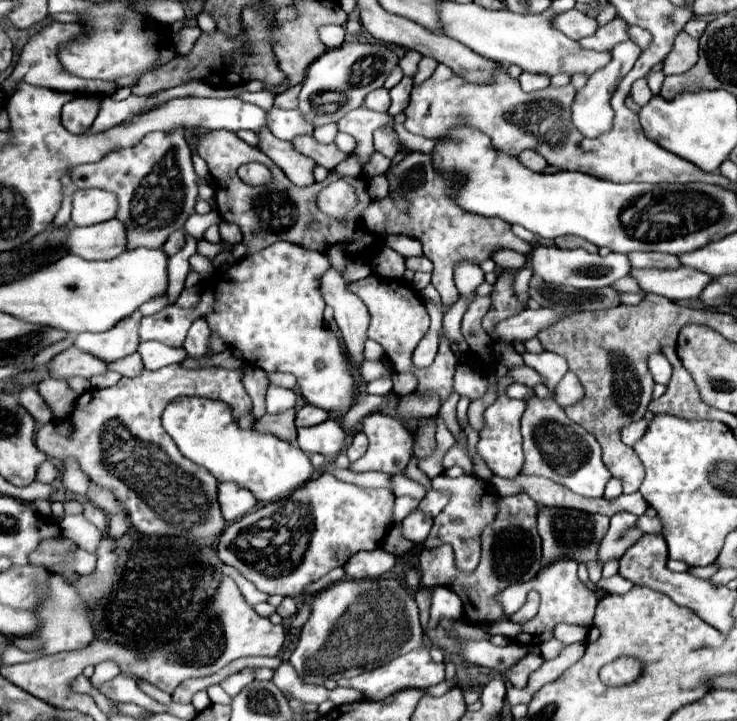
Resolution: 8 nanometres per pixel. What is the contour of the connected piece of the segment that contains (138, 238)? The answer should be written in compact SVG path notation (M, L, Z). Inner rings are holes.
M184 129L172 131L172 133L148 133L136 147L118 149L118 151L112 151L110 155L106 155L104 159L100 159L98 163L86 163L86 165L74 167L70 177L78 189L88 189L88 187L98 189L100 185L104 185L100 189L114 191L114 195L118 197L116 219L120 219L120 223L124 223L124 227L128 227L128 247L126 247L128 251L138 249L138 247L160 249L164 245L164 241L168 239L168 235L172 231L182 229L186 219L194 213L200 177L194 173L190 155L192 155L192 151L184 139Z

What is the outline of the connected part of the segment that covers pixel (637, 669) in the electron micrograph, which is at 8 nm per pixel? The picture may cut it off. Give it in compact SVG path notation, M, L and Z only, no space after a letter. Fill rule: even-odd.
M618 657L616 661L608 663L600 671L600 679L604 685L620 687L634 683L642 675L642 663L636 657Z

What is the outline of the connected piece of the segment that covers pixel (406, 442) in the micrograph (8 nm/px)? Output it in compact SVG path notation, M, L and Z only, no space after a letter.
M366 415L362 431L368 437L368 451L356 463L350 463L352 471L382 471L394 475L406 469L412 457L414 435L406 431L400 421L386 415Z

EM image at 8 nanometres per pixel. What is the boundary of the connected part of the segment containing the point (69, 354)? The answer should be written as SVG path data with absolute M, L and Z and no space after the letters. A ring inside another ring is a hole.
M70 347L64 353L56 355L48 363L46 369L56 379L68 379L74 375L90 379L92 375L100 375L100 373L108 371L108 363L104 363L102 359L96 359L94 355L88 355L86 351Z

